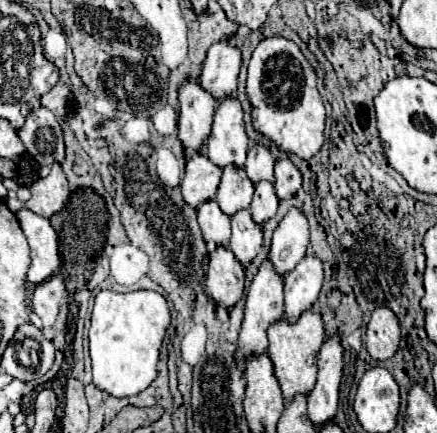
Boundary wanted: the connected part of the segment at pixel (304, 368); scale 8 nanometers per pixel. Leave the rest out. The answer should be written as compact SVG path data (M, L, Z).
M313 311L303 313L301 321L297 321L297 325L285 325L285 319L279 319L277 325L269 327L267 337L269 337L267 355L273 363L273 373L279 381L285 403L291 403L297 393L309 395L309 391L315 387L317 355L319 355L319 349L325 341L325 327L323 327L321 315L313 313Z

